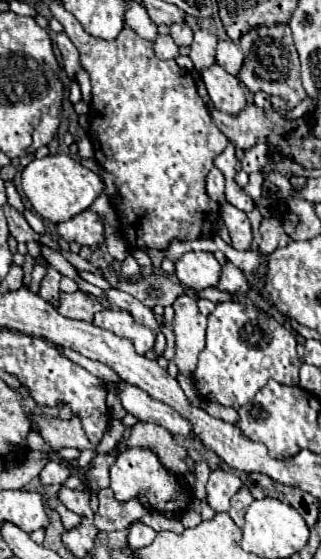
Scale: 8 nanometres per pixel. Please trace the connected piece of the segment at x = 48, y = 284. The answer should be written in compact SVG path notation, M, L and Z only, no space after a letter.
M47 267L47 275L43 277L41 291L39 291L39 295L55 307L59 305L59 279L61 279L61 273L55 267Z

